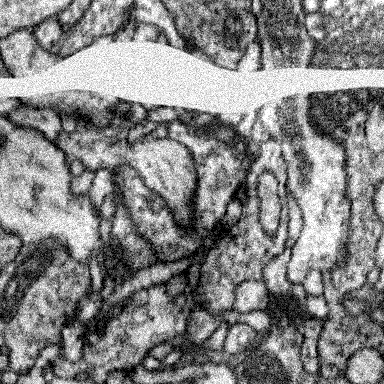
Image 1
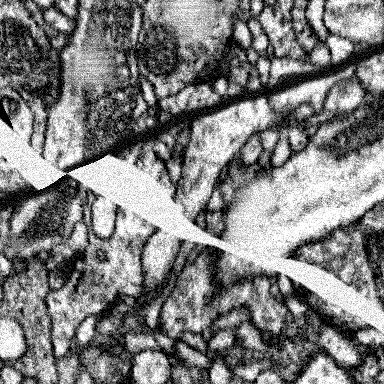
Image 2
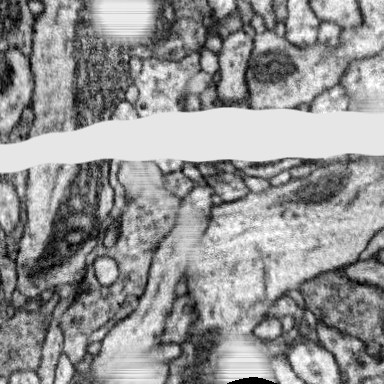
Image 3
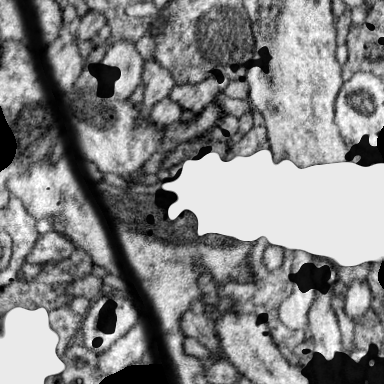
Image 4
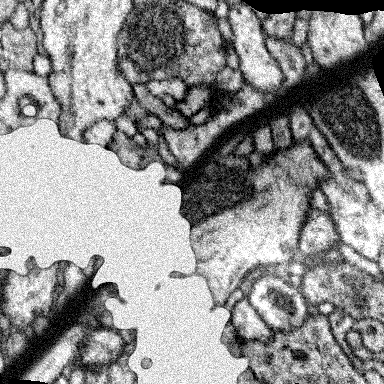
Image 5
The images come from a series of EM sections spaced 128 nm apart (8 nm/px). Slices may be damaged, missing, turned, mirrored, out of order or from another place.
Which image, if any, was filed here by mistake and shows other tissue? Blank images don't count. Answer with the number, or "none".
none

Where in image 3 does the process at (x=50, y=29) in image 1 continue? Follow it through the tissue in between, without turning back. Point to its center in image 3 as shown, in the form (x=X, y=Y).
(x=328, y=33)

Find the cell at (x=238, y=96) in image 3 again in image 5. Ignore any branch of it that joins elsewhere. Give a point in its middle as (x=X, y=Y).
(x=258, y=67)

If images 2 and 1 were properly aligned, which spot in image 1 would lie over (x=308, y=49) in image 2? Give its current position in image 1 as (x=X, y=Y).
(x=86, y=23)

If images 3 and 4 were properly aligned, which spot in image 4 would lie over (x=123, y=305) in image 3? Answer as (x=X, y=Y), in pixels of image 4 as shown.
(x=243, y=300)

